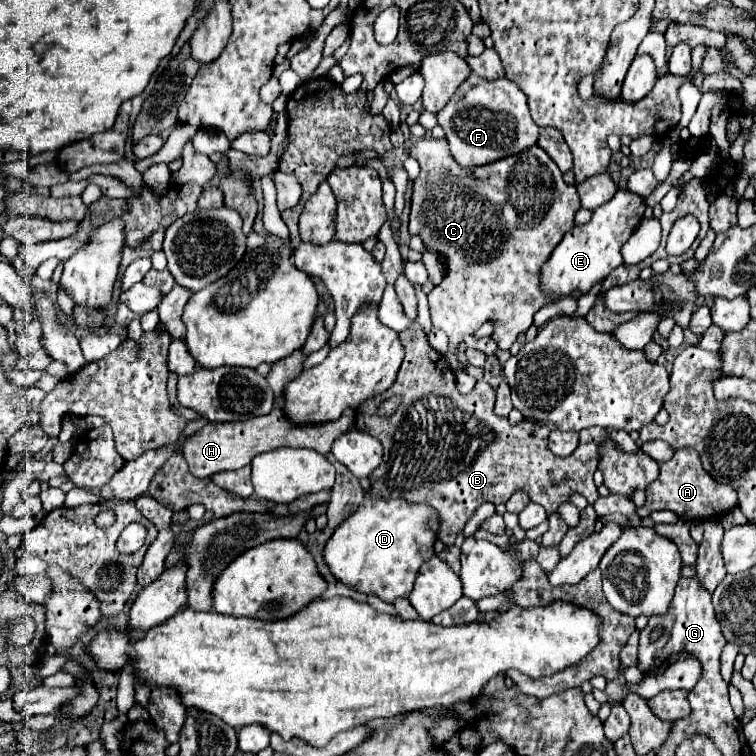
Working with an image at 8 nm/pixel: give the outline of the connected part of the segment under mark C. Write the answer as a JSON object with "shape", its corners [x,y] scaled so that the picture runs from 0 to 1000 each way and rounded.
{"shape":[[[556,183],[545,190],[542,206],[556,217],[556,233],[548,235],[545,246],[542,310],[558,312],[561,325],[569,333],[582,336],[590,347],[587,373],[566,389],[566,401],[571,429],[595,447],[595,460],[590,466],[593,479],[606,479],[601,463],[608,458],[614,442],[627,442],[646,423],[657,426],[659,460],[673,463],[684,446],[704,431],[704,418],[717,405],[733,399],[714,386],[714,352],[728,341],[743,312],[759,299],[759,283],[767,275],[762,249],[743,238],[738,220],[714,193],[704,193],[693,201],[656,212],[648,220],[624,225],[611,222],[598,209],[590,183]]]}

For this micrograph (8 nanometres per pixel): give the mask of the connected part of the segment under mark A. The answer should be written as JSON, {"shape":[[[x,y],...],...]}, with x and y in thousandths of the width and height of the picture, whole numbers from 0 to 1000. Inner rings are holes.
{"shape":[[[907,590],[907,593],[894,595],[894,601],[884,611],[873,614],[873,630],[862,640],[857,640],[854,664],[852,669],[841,672],[841,680],[849,685],[857,685],[865,675],[886,675],[902,688],[931,690],[937,685],[952,685],[958,675],[968,675],[968,669],[974,667],[976,667],[974,648],[968,648],[968,643],[950,640],[929,619],[923,598]]]}

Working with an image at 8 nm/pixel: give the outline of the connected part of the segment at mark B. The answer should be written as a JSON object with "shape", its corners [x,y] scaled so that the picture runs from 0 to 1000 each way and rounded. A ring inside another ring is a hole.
{"shape":[[[529,362],[526,370],[521,373],[521,384],[534,407],[534,415],[545,423],[545,429],[537,437],[526,439],[537,471],[534,471],[534,479],[529,484],[526,500],[519,508],[519,513],[513,519],[508,519],[505,524],[497,524],[497,526],[481,532],[474,542],[476,550],[481,553],[484,571],[492,574],[495,579],[500,579],[508,590],[505,611],[489,627],[489,656],[492,659],[534,659],[537,664],[545,664],[545,667],[563,664],[566,669],[571,669],[579,677],[577,712],[585,714],[590,722],[601,720],[603,706],[611,704],[614,693],[630,677],[630,672],[635,667],[640,667],[640,664],[669,667],[672,659],[683,648],[696,651],[701,664],[720,669],[725,683],[738,677],[738,669],[751,664],[759,651],[770,653],[778,661],[778,667],[786,667],[791,659],[791,648],[788,648],[783,627],[788,624],[791,611],[794,611],[794,595],[791,595],[794,585],[807,579],[808,569],[808,582],[815,590],[827,598],[840,599],[844,597],[844,590],[833,579],[832,573],[823,567],[783,563],[783,566],[775,566],[767,571],[767,590],[762,593],[762,598],[757,603],[751,603],[751,606],[733,603],[725,595],[725,566],[722,563],[712,563],[709,558],[696,558],[696,556],[683,563],[675,563],[672,553],[661,553],[653,548],[653,513],[648,508],[635,503],[622,521],[614,524],[606,519],[601,489],[587,479],[590,474],[569,458],[563,442],[556,437],[556,429],[550,426],[548,378],[534,368],[534,362]],[[521,521],[529,524],[529,537],[524,540],[524,545],[516,553],[505,553],[500,548],[503,532],[511,526],[519,526]]]}

